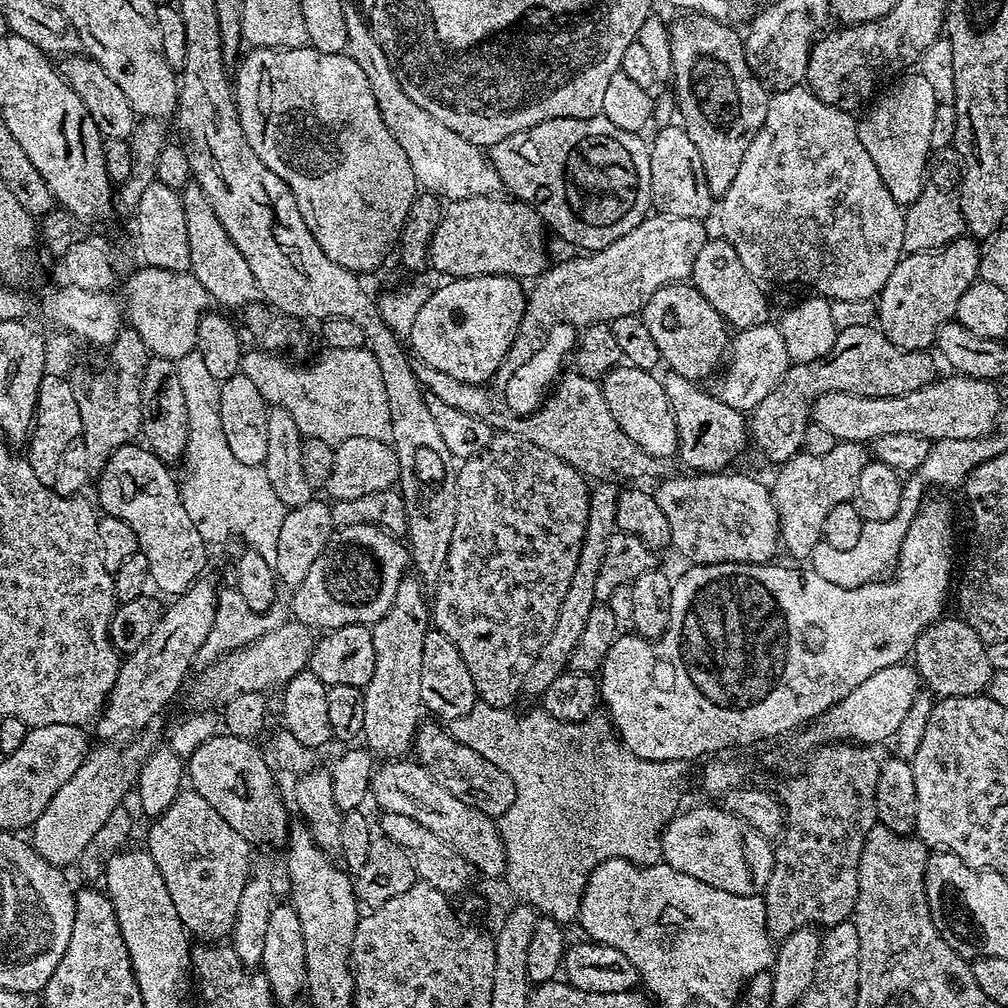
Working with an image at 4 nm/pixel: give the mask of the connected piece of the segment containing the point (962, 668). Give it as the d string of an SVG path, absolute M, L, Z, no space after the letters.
M945 615L922 630L914 649L914 667L920 673L923 687L933 697L978 696L992 681L990 658L986 658L988 645L963 618L953 616Z

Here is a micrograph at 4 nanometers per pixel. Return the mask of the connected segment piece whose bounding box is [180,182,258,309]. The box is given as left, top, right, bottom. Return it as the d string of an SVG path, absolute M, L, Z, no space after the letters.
M189 182L180 192L182 198L182 210L186 210L186 235L190 241L190 271L198 282L208 291L209 301L221 304L219 307L240 308L253 303L257 299L254 274L250 274L250 266L238 246L230 242L230 234L218 222L218 214L214 214L214 206L210 206L210 198L195 184Z

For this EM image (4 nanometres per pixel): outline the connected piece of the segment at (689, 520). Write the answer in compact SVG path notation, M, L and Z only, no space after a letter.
M737 470L710 472L707 474L669 475L661 479L654 495L658 506L670 522L671 547L677 548L692 564L770 564L781 551L780 515L767 483L743 476Z

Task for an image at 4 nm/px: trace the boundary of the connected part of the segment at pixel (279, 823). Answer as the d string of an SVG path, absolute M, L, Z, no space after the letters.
M215 734L208 741L202 742L186 760L186 780L191 791L202 794L202 798L206 798L206 802L210 802L210 806L214 806L214 810L218 810L218 814L222 814L222 818L226 818L226 822L230 822L232 829L238 830L238 834L242 834L242 838L248 841L249 845L283 845L288 839L290 827L289 805L286 800L284 805L284 800L280 797L275 782L272 781L274 772L268 761L264 759L263 751L259 747L255 748L254 745L252 740L243 740L227 734Z

